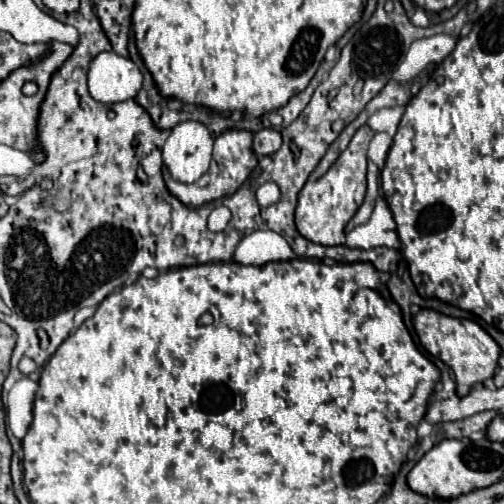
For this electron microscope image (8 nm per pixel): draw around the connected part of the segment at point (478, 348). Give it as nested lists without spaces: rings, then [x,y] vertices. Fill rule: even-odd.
[[[420,310],[414,318],[414,328],[418,334],[420,344],[432,354],[438,356],[444,364],[454,370],[456,376],[456,394],[466,396],[476,384],[492,378],[498,368],[500,348],[498,344],[482,330],[480,324],[466,318],[452,318],[444,316],[434,310]]]

